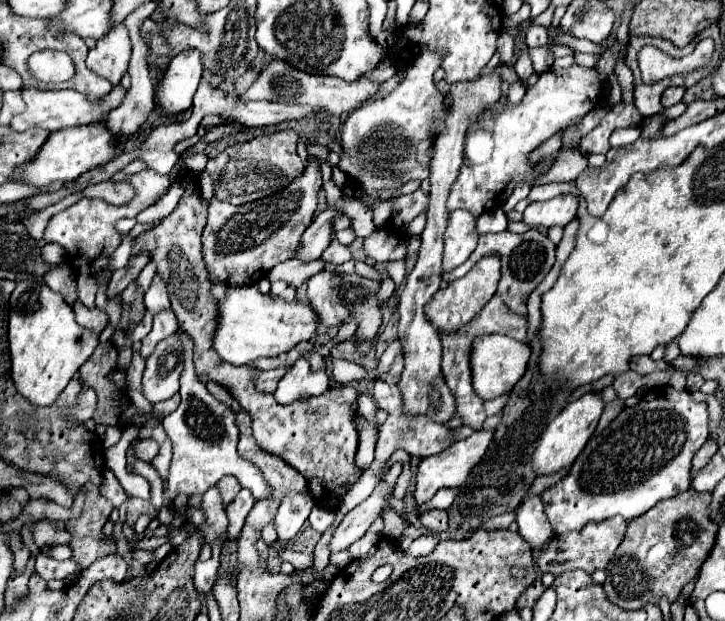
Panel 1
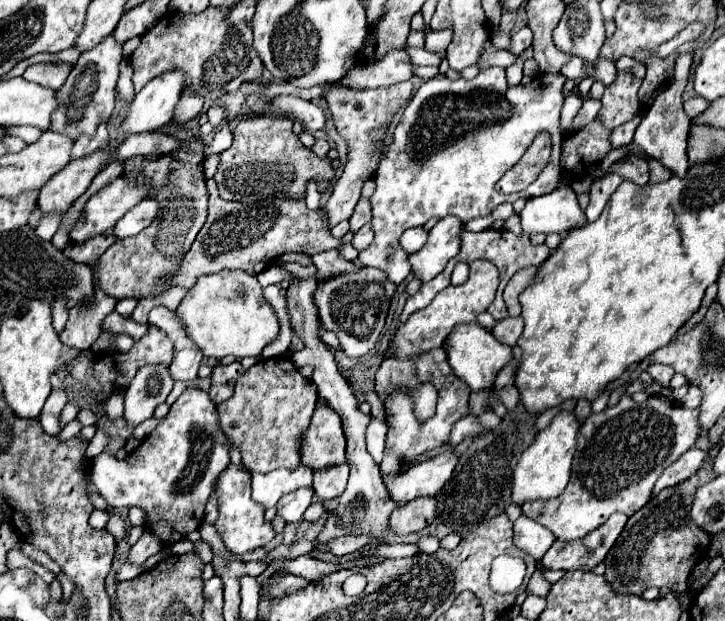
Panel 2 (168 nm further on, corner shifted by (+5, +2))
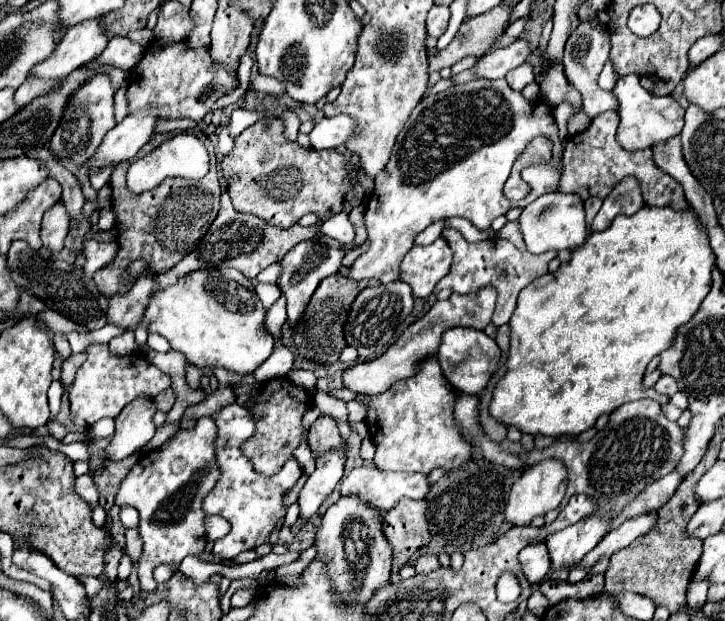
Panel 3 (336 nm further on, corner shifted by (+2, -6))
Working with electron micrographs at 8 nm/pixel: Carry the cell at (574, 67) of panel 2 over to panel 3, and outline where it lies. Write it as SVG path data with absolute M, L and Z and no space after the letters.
M608 60L608 64L604 66L604 70L602 70L600 78L598 78L598 86L600 86L602 90L614 90L614 86L616 86L616 80L618 80L618 78L620 78L620 76L616 74L616 70L614 70L612 62Z

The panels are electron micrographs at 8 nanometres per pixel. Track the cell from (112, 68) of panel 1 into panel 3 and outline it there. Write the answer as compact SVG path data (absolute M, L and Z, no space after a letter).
M98 74L94 80L90 80L84 88L80 88L72 100L68 102L60 128L56 128L50 148L62 158L72 160L74 164L84 164L88 156L100 146L100 140L106 136L108 130L116 126L114 122L114 88L106 74Z

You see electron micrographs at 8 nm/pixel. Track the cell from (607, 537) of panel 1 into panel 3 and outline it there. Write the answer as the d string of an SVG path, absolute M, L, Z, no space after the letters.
M648 512L626 520L620 528L608 532L598 542L598 546L592 552L588 552L588 556L584 556L584 560L578 566L594 566L600 556L612 556L616 550L630 546L636 538L648 534L656 526L656 520L658 520L658 512Z

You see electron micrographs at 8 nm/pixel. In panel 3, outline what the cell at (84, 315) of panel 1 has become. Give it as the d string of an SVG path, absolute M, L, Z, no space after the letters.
M86 352L72 354L70 358L64 360L64 364L62 364L62 378L60 378L62 384L64 384L64 388L70 388L72 386L72 380L76 376L76 370L84 364L84 360L86 360Z

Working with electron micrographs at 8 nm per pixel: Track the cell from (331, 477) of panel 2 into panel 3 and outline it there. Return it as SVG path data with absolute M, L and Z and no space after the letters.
M354 468L348 478L342 480L342 496L356 494L374 510L386 512L402 496L422 500L428 494L428 478L424 474L384 472L378 468Z

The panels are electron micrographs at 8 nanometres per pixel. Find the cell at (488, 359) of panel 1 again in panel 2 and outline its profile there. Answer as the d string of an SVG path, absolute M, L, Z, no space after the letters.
M477 322L471 324L457 324L449 334L449 356L447 362L451 364L457 378L461 378L473 392L481 392L493 388L497 374L513 360L511 346L499 342L489 330L481 328Z

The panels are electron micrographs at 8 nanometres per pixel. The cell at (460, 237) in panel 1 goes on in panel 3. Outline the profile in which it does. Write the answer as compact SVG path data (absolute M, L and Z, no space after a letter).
M436 238L428 246L414 246L400 264L400 280L408 282L412 288L412 296L416 298L428 298L434 290L434 286L448 274L452 264L452 250L444 244L444 238Z

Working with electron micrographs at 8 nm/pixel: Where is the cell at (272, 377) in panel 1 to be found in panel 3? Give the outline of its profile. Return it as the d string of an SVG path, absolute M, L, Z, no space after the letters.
M274 378L262 386L254 406L250 408L256 420L256 436L244 444L244 454L252 460L254 468L260 474L276 474L284 462L292 458L292 450L302 442L302 416L308 410L310 402L310 394L294 386L288 378Z

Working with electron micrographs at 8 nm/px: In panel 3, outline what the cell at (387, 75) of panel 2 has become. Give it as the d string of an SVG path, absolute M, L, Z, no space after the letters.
M496 6L484 16L476 16L476 20L466 20L456 32L452 44L448 44L448 48L438 52L436 56L430 56L430 72L454 66L468 54L482 56L504 34L508 16L510 8Z

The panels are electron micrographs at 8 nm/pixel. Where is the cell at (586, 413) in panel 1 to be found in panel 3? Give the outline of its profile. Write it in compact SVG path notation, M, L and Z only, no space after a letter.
M544 460L540 464L526 468L510 490L504 510L506 522L510 526L528 526L536 516L544 516L546 512L558 508L558 504L564 498L566 484L568 484L568 474L564 472L564 464L560 464L558 460Z

